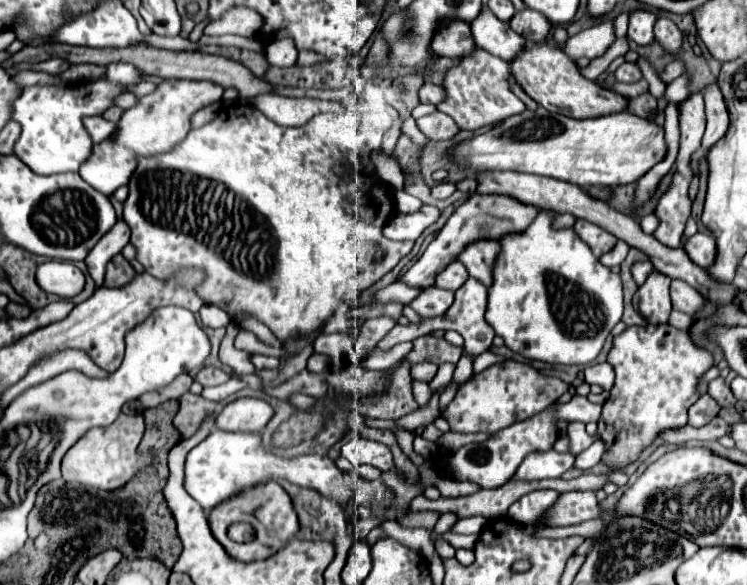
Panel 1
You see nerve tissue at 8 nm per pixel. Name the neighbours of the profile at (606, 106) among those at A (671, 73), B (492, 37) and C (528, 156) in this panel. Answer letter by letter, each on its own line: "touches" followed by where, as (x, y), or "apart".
A: apart
B: touches (519, 55)
C: touches (580, 118)

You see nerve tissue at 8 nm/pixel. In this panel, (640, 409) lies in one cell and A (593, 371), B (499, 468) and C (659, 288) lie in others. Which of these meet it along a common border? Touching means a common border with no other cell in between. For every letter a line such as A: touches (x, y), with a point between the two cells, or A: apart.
A: touches (614, 374)
B: touches (601, 413)
C: touches (655, 324)

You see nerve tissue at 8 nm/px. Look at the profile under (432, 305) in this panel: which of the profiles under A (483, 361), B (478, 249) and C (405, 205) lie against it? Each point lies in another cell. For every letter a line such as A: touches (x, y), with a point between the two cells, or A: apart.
A: apart
B: apart
C: apart

